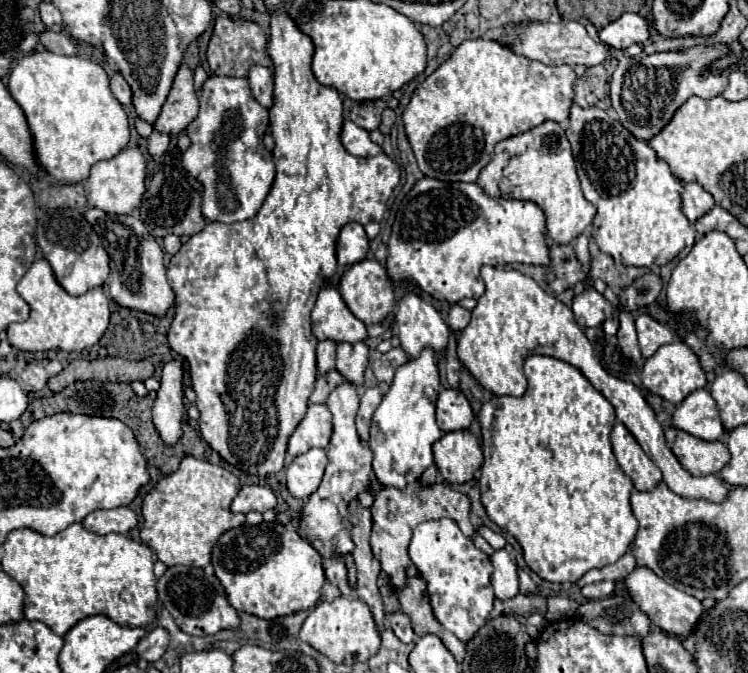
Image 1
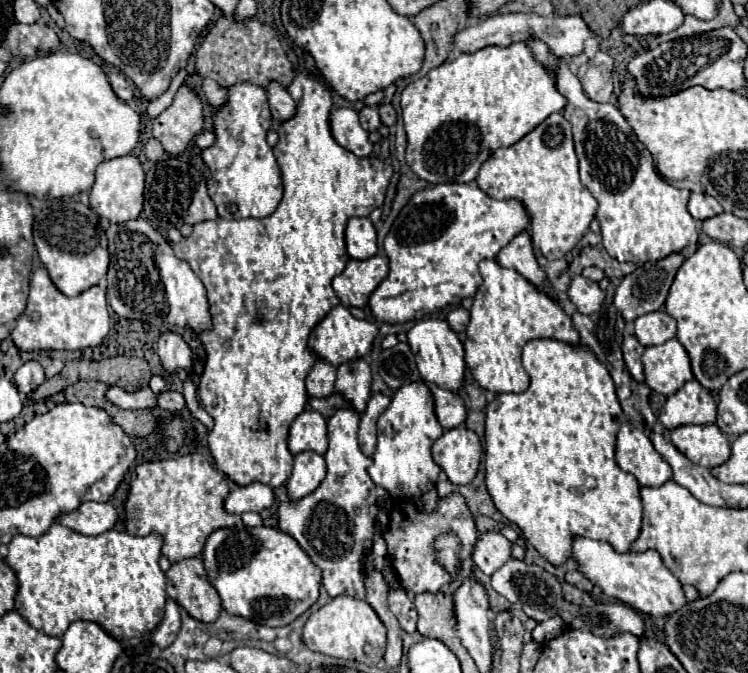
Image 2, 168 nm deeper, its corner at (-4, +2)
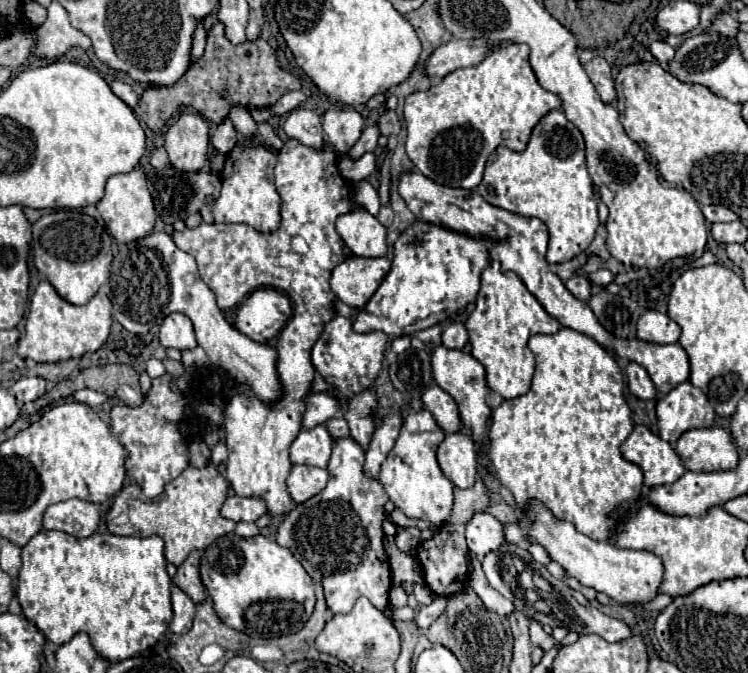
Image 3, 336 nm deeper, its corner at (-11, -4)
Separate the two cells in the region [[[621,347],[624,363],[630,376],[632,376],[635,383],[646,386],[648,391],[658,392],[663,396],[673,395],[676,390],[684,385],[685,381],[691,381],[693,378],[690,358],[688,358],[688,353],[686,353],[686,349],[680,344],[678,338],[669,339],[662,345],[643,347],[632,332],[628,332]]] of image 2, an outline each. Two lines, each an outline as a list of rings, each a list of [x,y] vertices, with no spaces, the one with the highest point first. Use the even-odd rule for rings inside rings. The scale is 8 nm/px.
[[[632,332],[626,333],[623,339],[622,353],[624,363],[632,376],[635,383],[645,384],[645,376],[643,371],[642,353],[645,347],[637,341]]]
[[[678,338],[645,347],[642,363],[644,386],[663,396],[673,395],[685,381],[693,378],[690,358]]]

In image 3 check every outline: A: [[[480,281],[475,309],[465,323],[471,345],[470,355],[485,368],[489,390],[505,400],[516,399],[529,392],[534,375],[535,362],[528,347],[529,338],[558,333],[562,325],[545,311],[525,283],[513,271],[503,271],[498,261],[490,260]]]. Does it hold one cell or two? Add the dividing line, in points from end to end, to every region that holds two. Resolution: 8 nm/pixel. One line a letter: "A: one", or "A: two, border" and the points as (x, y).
A: one

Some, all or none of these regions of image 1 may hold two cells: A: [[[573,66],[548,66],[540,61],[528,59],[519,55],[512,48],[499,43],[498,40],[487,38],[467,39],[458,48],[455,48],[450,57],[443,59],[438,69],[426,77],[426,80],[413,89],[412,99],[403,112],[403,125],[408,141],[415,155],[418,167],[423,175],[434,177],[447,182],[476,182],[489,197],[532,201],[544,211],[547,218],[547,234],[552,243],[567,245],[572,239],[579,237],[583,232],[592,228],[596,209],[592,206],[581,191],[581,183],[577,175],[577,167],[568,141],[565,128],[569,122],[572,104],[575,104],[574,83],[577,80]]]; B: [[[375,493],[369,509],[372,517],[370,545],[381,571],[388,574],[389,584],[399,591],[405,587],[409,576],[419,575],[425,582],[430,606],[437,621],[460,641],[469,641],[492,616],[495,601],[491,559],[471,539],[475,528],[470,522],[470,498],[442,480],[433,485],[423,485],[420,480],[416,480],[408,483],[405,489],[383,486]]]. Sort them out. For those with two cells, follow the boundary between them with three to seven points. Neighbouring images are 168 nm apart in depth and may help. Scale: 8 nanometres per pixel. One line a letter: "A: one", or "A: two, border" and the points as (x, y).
A: two, border (565, 125), (548, 119), (500, 140), (494, 146), (489, 161), (477, 174), (476, 181)
B: two, border (471, 537), (448, 517), (420, 522), (412, 530), (407, 547), (409, 559), (418, 574)

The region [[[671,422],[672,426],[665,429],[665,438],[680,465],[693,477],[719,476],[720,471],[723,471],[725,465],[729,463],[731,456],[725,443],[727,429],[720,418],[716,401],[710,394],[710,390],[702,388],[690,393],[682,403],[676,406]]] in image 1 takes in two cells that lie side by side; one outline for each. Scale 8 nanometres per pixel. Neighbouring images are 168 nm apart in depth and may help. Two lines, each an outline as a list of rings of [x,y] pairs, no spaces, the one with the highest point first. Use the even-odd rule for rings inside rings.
[[[696,389],[673,412],[672,426],[709,442],[725,442],[727,429],[710,390]]]
[[[673,426],[665,429],[665,438],[680,465],[693,477],[719,476],[731,458],[723,441],[704,441]]]

